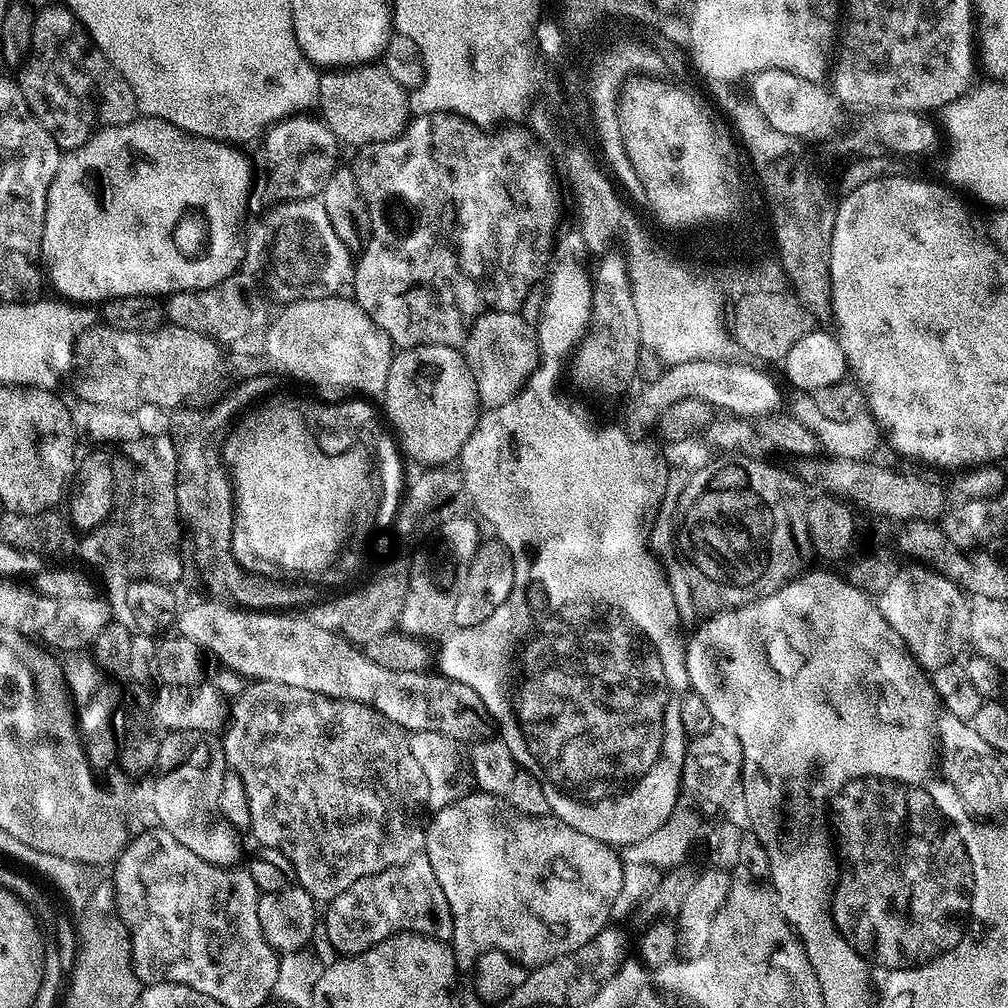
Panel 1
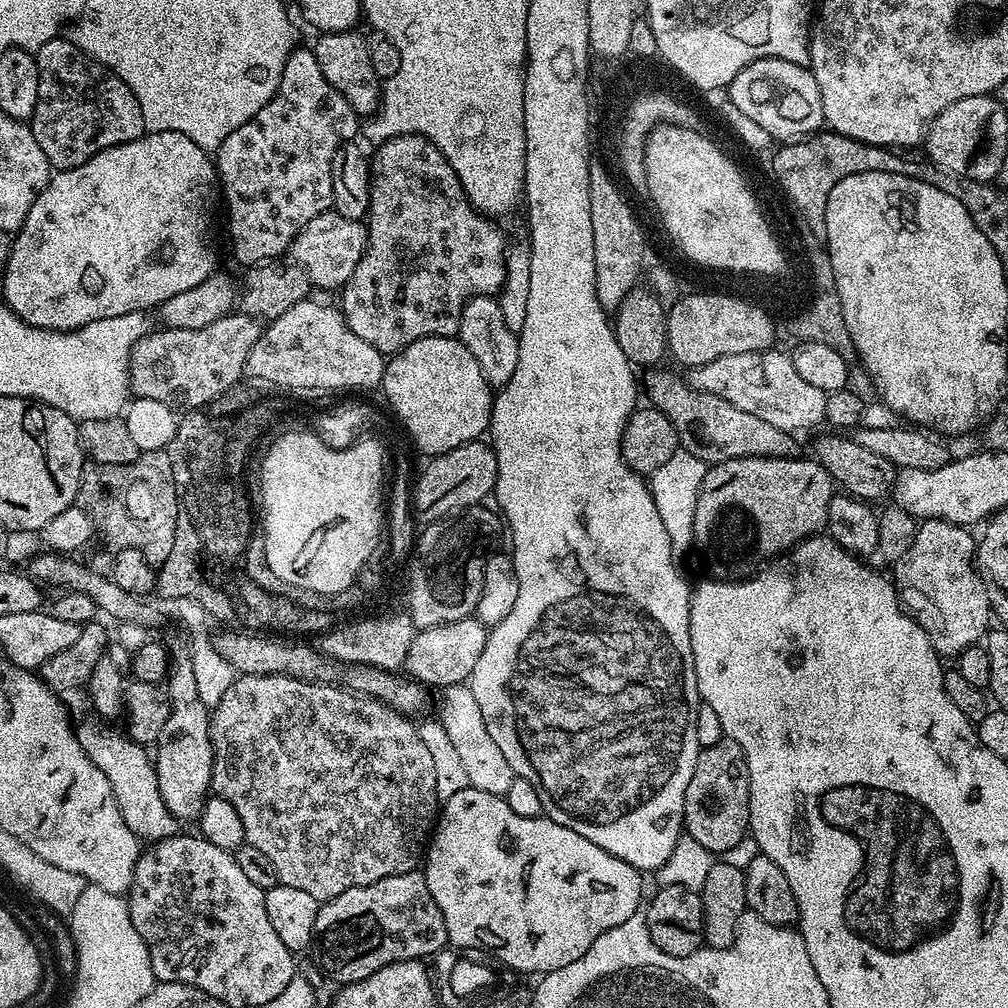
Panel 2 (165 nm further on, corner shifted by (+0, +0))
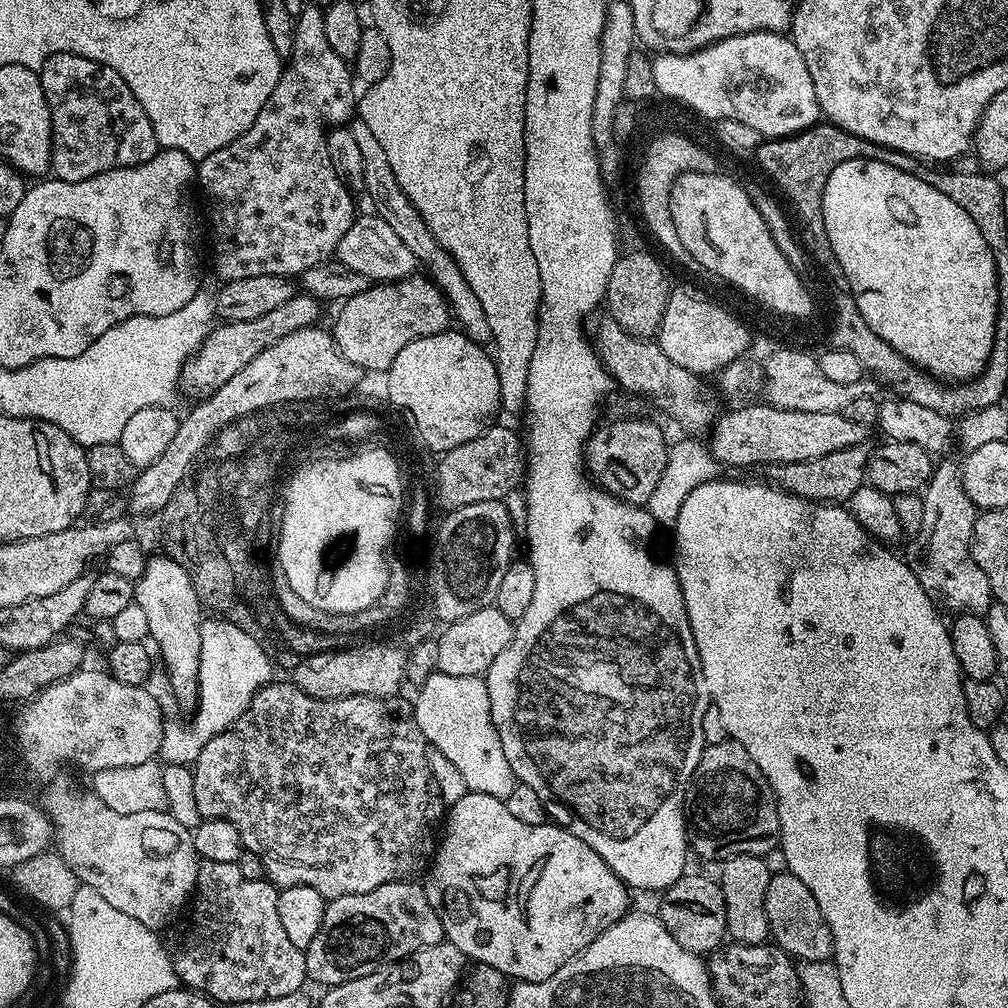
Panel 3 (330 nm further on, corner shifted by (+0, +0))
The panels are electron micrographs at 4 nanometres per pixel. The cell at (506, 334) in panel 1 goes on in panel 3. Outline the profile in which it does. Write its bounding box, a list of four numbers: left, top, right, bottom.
[350,118,492,345]

